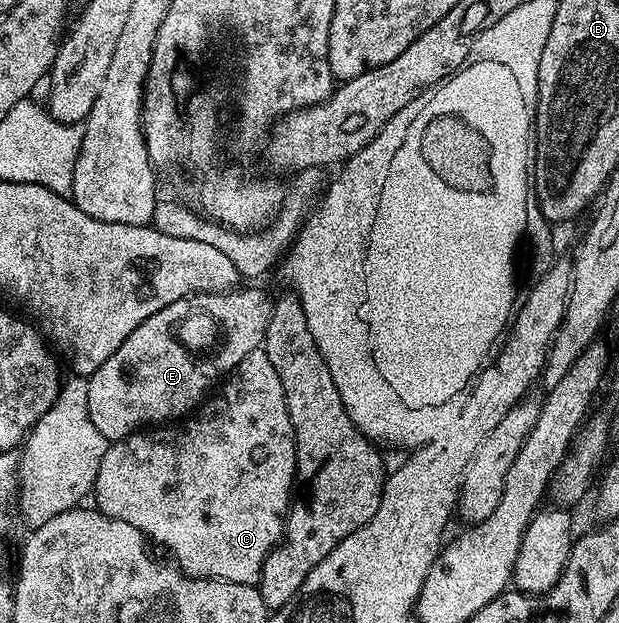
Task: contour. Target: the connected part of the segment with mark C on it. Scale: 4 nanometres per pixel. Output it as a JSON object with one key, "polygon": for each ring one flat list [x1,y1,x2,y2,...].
{"polygon":[[260,347,249,351,249,355,245,355,245,359,241,359,241,363,237,363,233,372,218,386,217,392,208,396,202,402,201,408,192,412,186,419,168,424,166,427,151,427,146,432,140,431,122,441,108,444,105,459,101,459,101,467,97,471,93,498,95,497,94,504,100,513,113,519,121,519,121,523,133,523,133,527,140,529,144,537,154,544,156,541,161,548,168,549,172,557,170,560,186,577,214,577,216,581,258,586,261,567,269,551,284,540,285,522,293,500,294,485,295,436,293,423,289,419,289,407,285,403,285,387,281,387,277,370,273,368,273,363,269,363,267,352]]}

